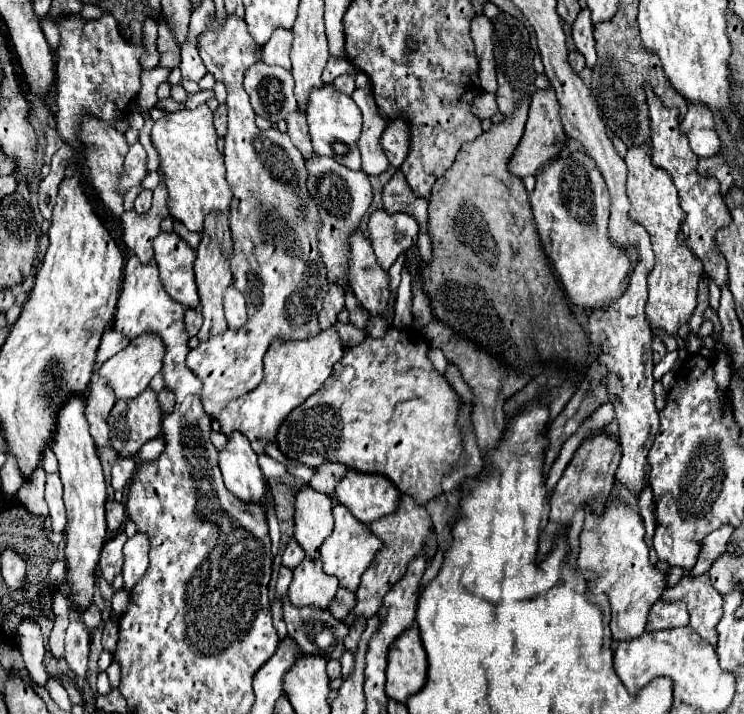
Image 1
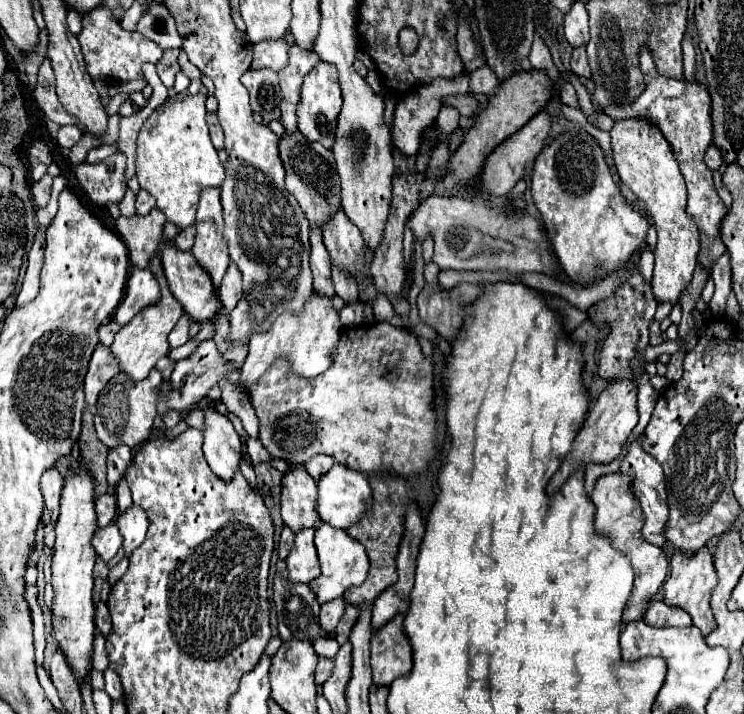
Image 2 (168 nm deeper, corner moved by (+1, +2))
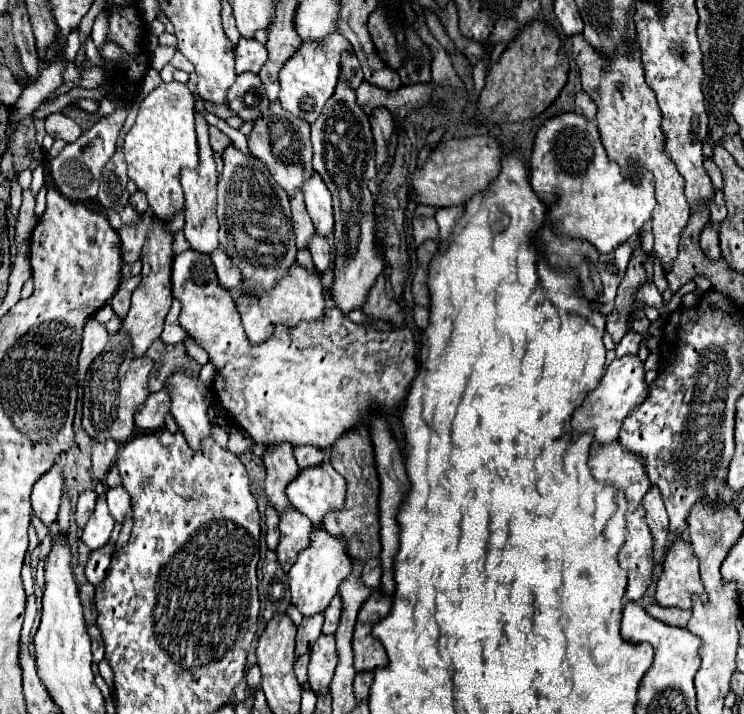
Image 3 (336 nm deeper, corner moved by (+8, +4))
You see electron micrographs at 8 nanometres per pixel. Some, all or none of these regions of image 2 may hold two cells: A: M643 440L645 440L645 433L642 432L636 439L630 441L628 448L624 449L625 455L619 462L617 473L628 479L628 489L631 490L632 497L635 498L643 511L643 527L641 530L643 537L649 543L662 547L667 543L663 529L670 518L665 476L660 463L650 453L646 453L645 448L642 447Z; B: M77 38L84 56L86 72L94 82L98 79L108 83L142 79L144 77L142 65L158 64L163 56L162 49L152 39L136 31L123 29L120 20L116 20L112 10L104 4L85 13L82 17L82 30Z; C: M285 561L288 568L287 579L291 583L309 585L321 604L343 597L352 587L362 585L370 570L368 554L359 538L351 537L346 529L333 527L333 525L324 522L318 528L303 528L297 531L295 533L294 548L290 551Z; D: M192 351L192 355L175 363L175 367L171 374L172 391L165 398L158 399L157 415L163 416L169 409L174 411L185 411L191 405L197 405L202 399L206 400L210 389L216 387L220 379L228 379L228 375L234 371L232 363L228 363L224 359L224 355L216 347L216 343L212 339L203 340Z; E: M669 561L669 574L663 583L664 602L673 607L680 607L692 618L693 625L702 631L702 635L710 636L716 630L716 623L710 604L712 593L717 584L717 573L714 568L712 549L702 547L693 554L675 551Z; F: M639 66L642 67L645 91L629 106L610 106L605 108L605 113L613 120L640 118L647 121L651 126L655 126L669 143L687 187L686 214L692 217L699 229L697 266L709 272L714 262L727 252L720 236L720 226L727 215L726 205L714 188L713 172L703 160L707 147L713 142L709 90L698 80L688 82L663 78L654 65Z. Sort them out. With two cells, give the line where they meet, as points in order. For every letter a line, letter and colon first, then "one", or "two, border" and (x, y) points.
A: one
B: one
C: two, border (315, 528), (313, 542), (320, 572), (308, 584)
D: one
E: one
F: one

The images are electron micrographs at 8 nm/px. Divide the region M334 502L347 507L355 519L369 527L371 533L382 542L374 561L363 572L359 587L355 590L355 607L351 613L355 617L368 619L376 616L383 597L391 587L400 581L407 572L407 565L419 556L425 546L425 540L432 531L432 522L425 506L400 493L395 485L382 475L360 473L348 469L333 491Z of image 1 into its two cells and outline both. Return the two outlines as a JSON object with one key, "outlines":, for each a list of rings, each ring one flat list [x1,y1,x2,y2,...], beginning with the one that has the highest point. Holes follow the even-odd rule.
{"outlines":[[[348,469,335,486,332,498,368,526,396,511,401,494,387,477]],[[401,494,397,510,376,519,368,527,371,533,380,539,382,546,375,555,374,561,361,576,360,585,354,592,356,602,351,613,355,617,369,620,370,617,376,616,379,606,382,605,383,597,391,587,403,578,407,572,407,565,422,552,425,540,432,531,432,522,425,506,415,501,414,497]]]}

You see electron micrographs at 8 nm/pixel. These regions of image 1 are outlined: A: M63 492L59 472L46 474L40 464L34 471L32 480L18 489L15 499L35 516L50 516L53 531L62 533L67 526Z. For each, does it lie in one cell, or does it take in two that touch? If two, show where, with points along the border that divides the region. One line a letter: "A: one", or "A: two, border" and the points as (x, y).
A: two, border (46, 474), (43, 495), (50, 515)

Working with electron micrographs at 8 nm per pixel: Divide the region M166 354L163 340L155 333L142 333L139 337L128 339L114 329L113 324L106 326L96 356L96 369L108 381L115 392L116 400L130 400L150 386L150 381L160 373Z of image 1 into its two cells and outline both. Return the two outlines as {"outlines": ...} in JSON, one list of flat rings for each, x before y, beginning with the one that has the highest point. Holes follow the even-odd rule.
{"outlines":[[[113,324,106,326,97,350,96,369,100,368,100,365,103,365,107,359,110,359,116,353,126,349,129,343,130,339,114,329]],[[150,332,142,333,139,337,130,340,126,349,122,349,107,359,97,370,101,378,108,381,108,384,113,388,116,400,130,400,138,397,139,393,150,386,151,379,160,373,165,354,166,348,158,335]]]}

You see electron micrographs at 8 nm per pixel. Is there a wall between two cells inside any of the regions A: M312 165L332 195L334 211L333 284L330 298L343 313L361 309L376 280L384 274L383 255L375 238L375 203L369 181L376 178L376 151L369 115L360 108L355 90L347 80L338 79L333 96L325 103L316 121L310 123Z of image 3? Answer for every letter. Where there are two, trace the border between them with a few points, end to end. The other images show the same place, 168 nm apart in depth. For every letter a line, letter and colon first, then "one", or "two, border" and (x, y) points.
A: one

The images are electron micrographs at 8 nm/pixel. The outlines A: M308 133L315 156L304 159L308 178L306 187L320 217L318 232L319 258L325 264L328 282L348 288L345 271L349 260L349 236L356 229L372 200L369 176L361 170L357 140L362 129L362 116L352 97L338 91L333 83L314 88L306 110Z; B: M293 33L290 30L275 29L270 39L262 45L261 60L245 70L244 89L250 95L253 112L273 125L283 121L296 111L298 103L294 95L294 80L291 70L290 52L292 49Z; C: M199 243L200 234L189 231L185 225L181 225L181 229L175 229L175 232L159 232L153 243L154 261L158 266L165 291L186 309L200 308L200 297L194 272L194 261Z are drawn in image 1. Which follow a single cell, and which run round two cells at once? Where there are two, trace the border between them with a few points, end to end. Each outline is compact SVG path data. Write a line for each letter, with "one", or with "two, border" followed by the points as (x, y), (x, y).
A: two, border (315, 154), (334, 159), (348, 168), (360, 170)
B: two, border (260, 60), (275, 65), (289, 70)
C: two, border (176, 232), (188, 246), (195, 250)

